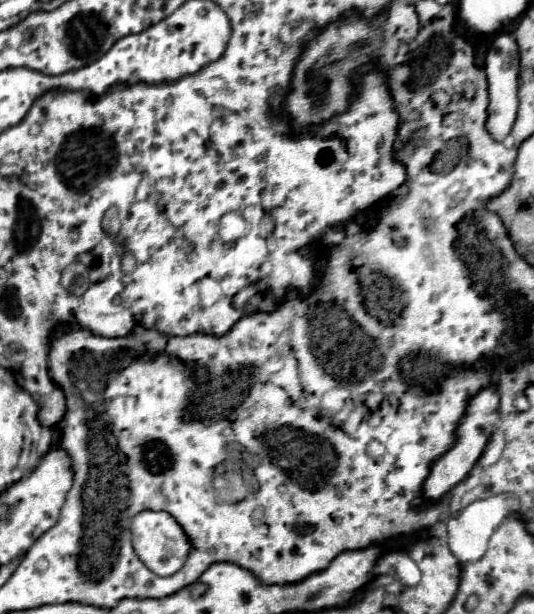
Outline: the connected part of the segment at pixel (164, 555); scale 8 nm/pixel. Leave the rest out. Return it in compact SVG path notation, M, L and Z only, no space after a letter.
M145 509L145 511L137 513L131 519L131 533L133 533L133 547L135 547L135 553L139 555L139 559L153 573L157 573L161 577L169 577L169 575L177 573L183 567L183 563L191 551L191 539L183 531L183 527L165 511Z

